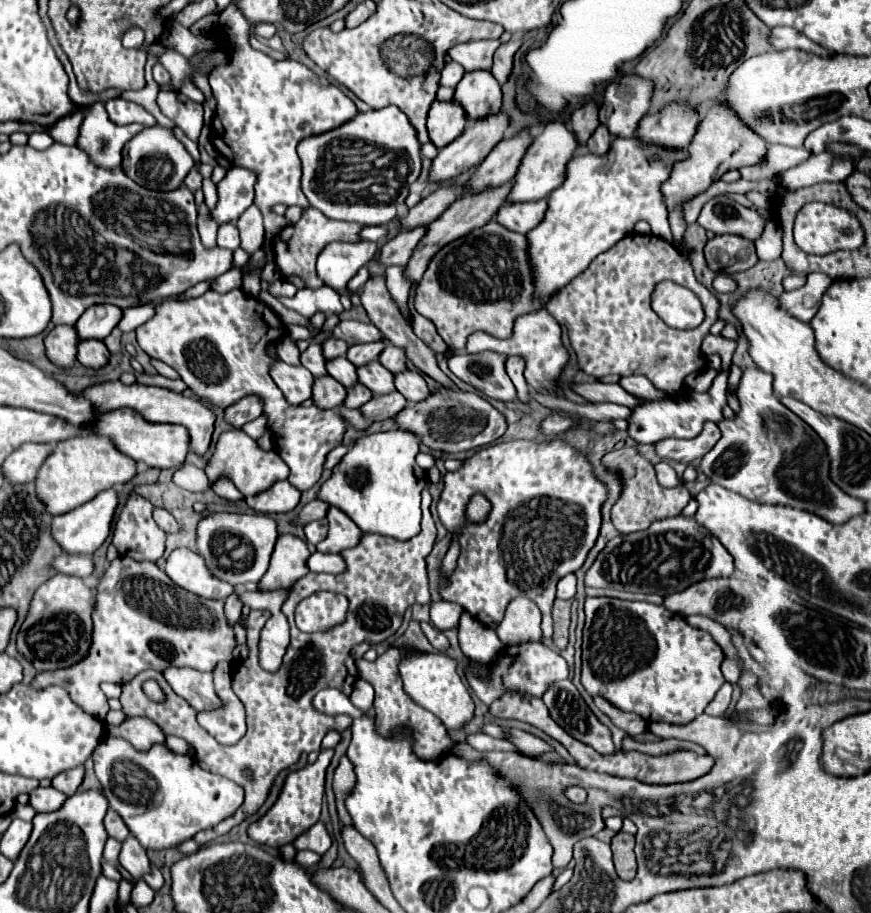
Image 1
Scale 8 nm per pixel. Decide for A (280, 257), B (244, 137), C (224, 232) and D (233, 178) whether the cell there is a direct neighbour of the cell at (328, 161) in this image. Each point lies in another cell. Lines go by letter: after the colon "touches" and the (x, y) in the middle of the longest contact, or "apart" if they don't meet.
A: touches (336, 219)
B: touches (300, 160)
C: apart
D: apart

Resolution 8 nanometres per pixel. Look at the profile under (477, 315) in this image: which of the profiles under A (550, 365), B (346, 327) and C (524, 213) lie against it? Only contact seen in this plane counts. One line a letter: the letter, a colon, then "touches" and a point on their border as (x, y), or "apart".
A: touches (500, 337)
B: apart
C: touches (508, 227)

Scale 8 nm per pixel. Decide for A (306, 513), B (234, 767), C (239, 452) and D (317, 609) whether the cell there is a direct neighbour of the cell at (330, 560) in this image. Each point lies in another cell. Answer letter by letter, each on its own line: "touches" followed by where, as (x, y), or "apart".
A: apart
B: touches (333, 573)
C: apart
D: apart

